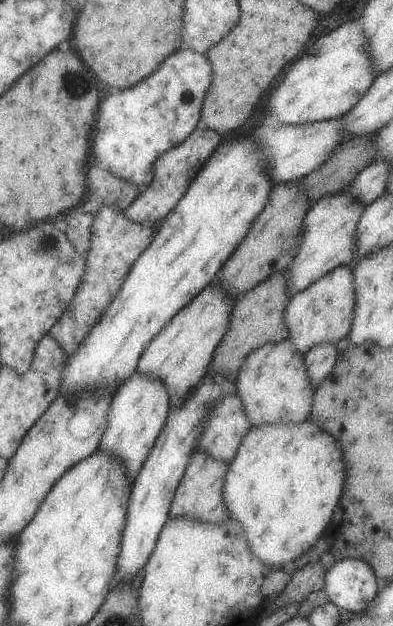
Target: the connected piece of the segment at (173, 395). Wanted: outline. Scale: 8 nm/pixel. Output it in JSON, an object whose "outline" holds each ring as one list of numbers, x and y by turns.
{"outline":[[223,282,207,284,187,305,184,305,144,347,136,369,144,376,155,376,164,383,170,407,178,408,194,385,205,375,212,362,216,345,228,330,231,310,238,297,233,299]]}

